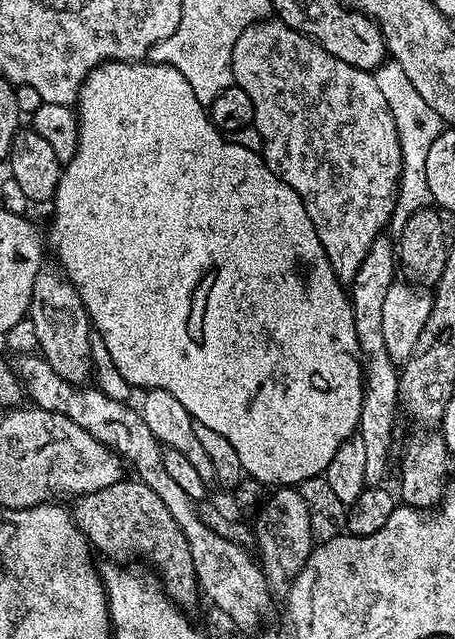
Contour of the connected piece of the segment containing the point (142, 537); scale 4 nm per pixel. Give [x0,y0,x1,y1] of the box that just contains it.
[72,479,200,611]

